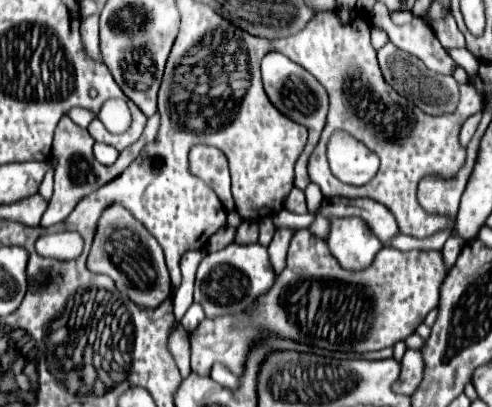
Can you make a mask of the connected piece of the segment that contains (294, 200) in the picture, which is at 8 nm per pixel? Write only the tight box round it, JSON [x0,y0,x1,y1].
[286,188,308,214]

